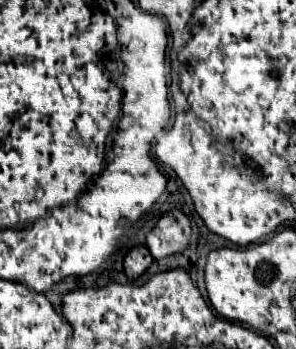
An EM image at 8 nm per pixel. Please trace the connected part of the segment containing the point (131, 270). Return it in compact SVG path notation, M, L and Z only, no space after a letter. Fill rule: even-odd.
M136 245L128 251L128 255L124 257L124 271L126 275L132 279L132 277L140 277L152 263L152 255L148 251L146 245Z

